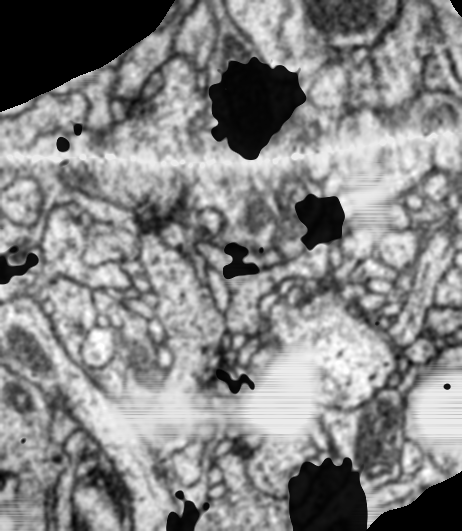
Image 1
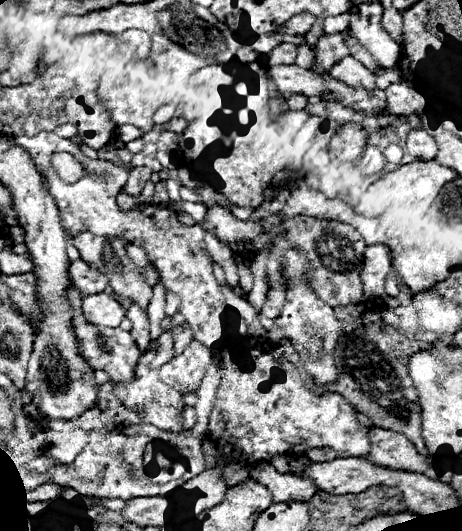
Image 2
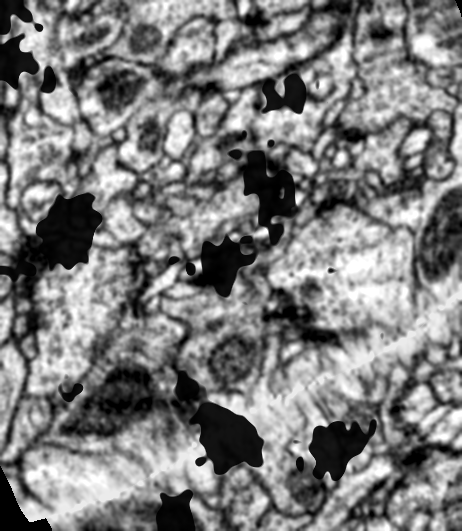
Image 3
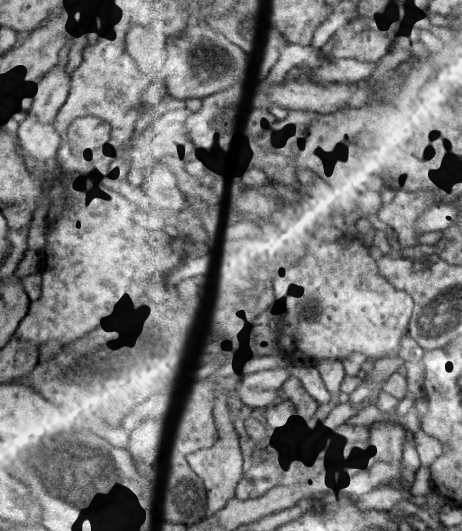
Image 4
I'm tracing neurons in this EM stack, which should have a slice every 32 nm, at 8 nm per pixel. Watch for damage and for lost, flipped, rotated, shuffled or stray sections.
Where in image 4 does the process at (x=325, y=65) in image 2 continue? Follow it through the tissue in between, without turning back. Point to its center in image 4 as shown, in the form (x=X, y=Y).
(x=387, y=440)

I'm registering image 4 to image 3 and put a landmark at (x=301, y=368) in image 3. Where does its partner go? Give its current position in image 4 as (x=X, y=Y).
(x=262, y=381)

